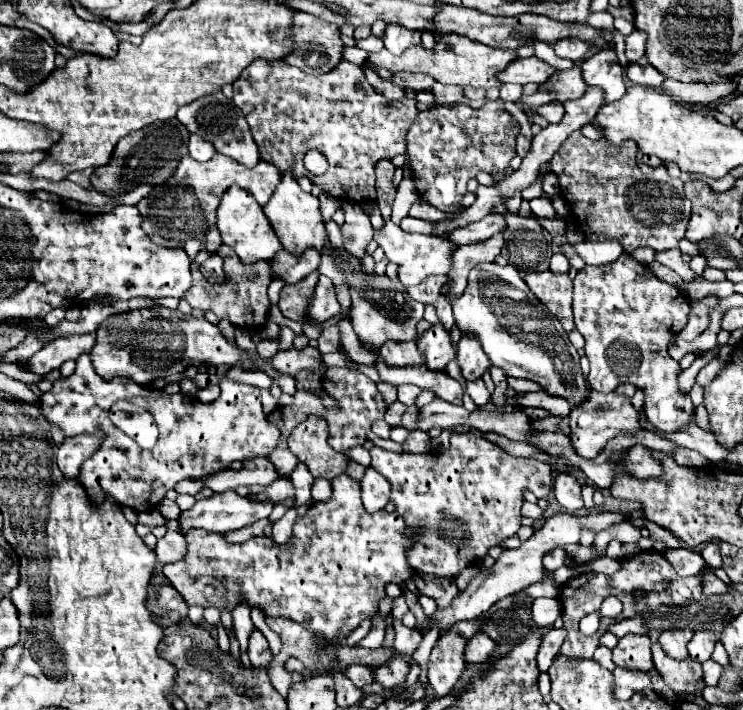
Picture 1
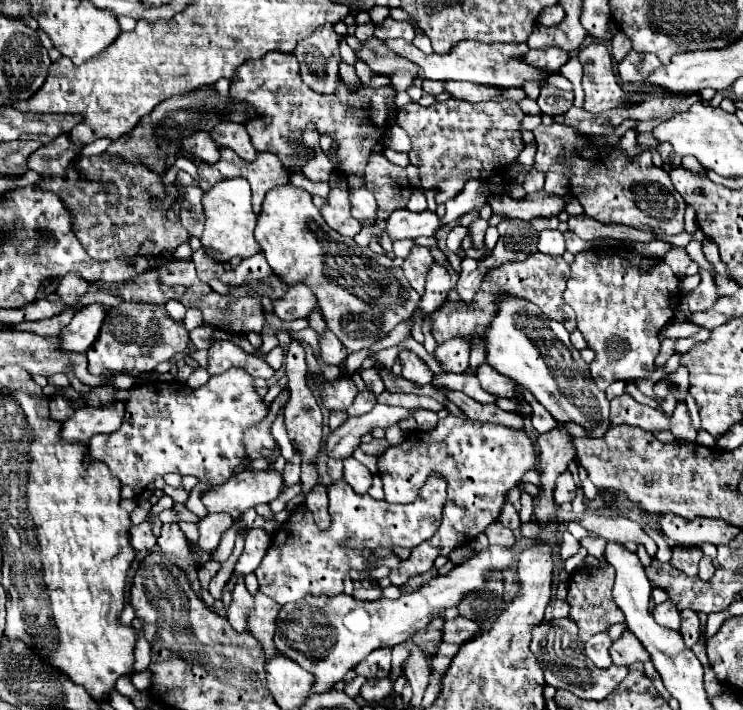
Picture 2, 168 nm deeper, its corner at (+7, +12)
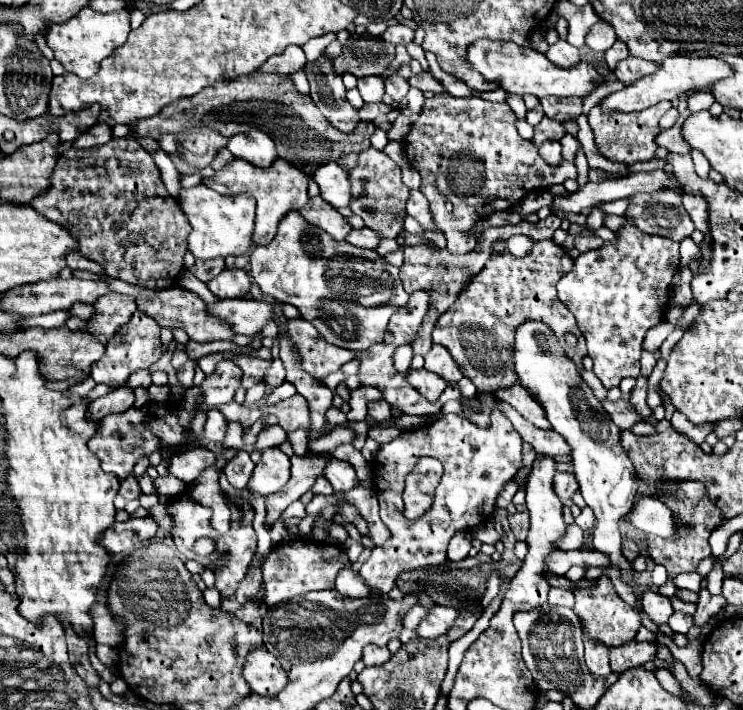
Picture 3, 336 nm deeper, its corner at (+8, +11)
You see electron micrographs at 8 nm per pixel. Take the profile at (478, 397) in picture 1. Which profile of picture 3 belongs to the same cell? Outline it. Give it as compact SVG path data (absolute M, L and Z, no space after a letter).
M512 385L512 389L500 389L500 391L494 391L492 395L498 401L512 405L532 425L536 425L540 429L550 429L548 419L544 417L544 411L536 405L536 401L526 393L526 389L522 385Z

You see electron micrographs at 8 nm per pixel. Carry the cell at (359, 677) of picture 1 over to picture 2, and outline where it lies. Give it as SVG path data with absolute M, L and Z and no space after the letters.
M379 648L377 652L371 652L361 664L355 668L359 676L387 676L391 672L391 650Z

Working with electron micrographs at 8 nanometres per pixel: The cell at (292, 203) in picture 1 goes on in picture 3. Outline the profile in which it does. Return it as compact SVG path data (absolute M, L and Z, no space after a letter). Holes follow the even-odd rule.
M298 211L286 213L284 219L280 219L276 237L268 245L258 245L250 253L250 275L260 285L260 289L270 295L272 299L278 299L282 303L290 303L298 307L302 319L310 321L318 333L332 345L352 349L352 351L364 351L372 347L374 343L380 343L384 339L386 325L396 309L406 305L408 293L402 287L402 281L398 277L398 267L386 263L380 259L364 259L364 249L356 245L348 245L348 241L336 241L324 233L324 229L316 229L314 225L308 225L304 217L300 217ZM360 293L392 293L392 301L380 307L364 307L358 303Z

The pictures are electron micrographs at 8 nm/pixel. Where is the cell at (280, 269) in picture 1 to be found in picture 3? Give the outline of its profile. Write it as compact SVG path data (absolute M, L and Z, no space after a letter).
M224 269L218 277L208 281L208 287L212 293L220 295L222 299L226 297L242 297L250 291L250 277L244 269Z

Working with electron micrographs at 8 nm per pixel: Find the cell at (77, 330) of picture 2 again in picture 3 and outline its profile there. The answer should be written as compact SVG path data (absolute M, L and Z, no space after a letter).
M110 293L102 295L94 303L94 315L86 321L86 333L92 333L96 341L106 343L120 325L128 323L132 313L136 311L136 303L130 295L120 295L120 293Z

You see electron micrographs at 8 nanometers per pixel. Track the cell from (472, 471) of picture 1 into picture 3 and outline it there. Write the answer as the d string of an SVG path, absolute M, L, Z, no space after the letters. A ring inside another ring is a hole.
M498 409L490 413L490 419L490 427L482 429L464 417L444 415L416 431L404 431L392 443L380 447L372 467L372 479L378 491L380 517L392 537L384 545L374 547L370 559L358 571L368 587L378 587L382 593L388 593L396 587L400 573L444 563L452 535L458 531L474 531L478 523L484 523L486 515L480 507L494 507L502 487L522 467L522 441L516 429ZM422 457L438 459L444 465L444 475L436 487L432 509L416 523L408 523L402 517L404 479Z

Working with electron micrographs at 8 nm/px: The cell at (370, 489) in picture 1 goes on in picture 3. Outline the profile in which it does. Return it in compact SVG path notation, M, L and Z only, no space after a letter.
M330 459L328 467L324 469L324 477L332 483L332 487L336 491L350 491L360 485L354 467L346 461L340 461L340 459Z

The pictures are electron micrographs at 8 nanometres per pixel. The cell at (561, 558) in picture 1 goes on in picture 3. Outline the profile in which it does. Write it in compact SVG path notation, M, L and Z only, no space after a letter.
M514 513L508 517L508 521L510 521L510 529L516 535L516 539L524 541L528 533L528 513Z

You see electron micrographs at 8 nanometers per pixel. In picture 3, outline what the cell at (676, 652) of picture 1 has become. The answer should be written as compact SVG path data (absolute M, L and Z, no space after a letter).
M646 591L642 595L642 607L656 625L666 625L670 615L674 613L670 599L660 593L652 593L652 591Z

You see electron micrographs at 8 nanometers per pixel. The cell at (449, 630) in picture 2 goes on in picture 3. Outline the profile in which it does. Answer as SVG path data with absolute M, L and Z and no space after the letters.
M436 605L432 611L428 611L428 615L422 619L420 627L418 627L418 635L424 639L436 639L442 637L444 633L448 633L448 629L452 629L452 623L456 623L458 611L450 609L450 607L442 607Z

